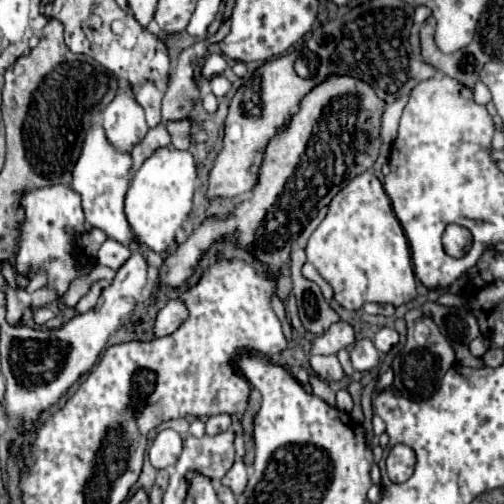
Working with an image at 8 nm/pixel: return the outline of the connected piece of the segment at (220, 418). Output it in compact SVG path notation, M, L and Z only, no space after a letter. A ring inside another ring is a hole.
M213 415L205 421L205 433L207 435L215 435L215 433L223 433L231 427L231 417L229 415Z

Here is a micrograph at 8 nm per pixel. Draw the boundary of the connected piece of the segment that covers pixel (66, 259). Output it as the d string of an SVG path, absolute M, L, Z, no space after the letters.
M51 185L51 187L41 187L23 195L21 205L25 207L25 221L21 225L17 271L33 275L35 271L45 269L49 275L47 287L63 295L75 277L91 269L91 263L87 263L85 259L73 257L71 237L69 237L69 231L85 231L81 197L75 191L71 191L71 187L67 185Z

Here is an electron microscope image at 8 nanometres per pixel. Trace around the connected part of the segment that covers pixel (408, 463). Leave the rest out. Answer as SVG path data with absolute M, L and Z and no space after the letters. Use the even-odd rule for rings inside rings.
M395 445L387 457L387 475L395 483L403 483L415 471L415 451L407 445Z

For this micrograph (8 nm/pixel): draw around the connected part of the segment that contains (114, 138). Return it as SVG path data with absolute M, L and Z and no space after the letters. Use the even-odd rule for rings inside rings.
M125 87L103 111L107 139L121 151L131 151L149 131L143 107L135 101L131 87Z

